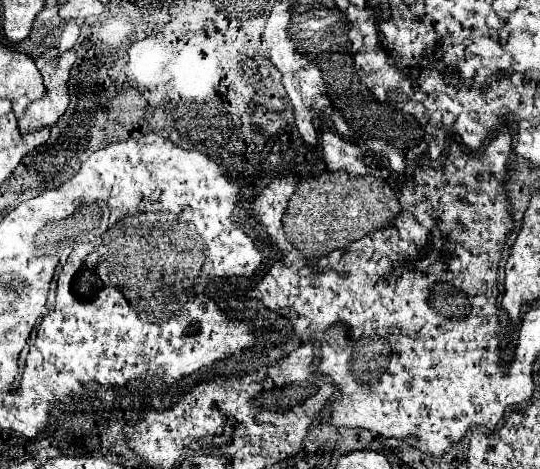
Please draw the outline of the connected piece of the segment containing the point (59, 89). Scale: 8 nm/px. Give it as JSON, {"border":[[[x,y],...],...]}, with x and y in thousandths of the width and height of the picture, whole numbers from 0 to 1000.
{"border":[[[106,98],[87,102],[69,124],[69,145],[80,162],[83,200],[69,217],[61,217],[61,226],[54,226],[46,243],[35,252],[39,281],[98,269],[109,256],[109,247],[117,247],[128,222],[124,171],[135,136],[139,128],[117,128],[117,115],[106,111]]]}

